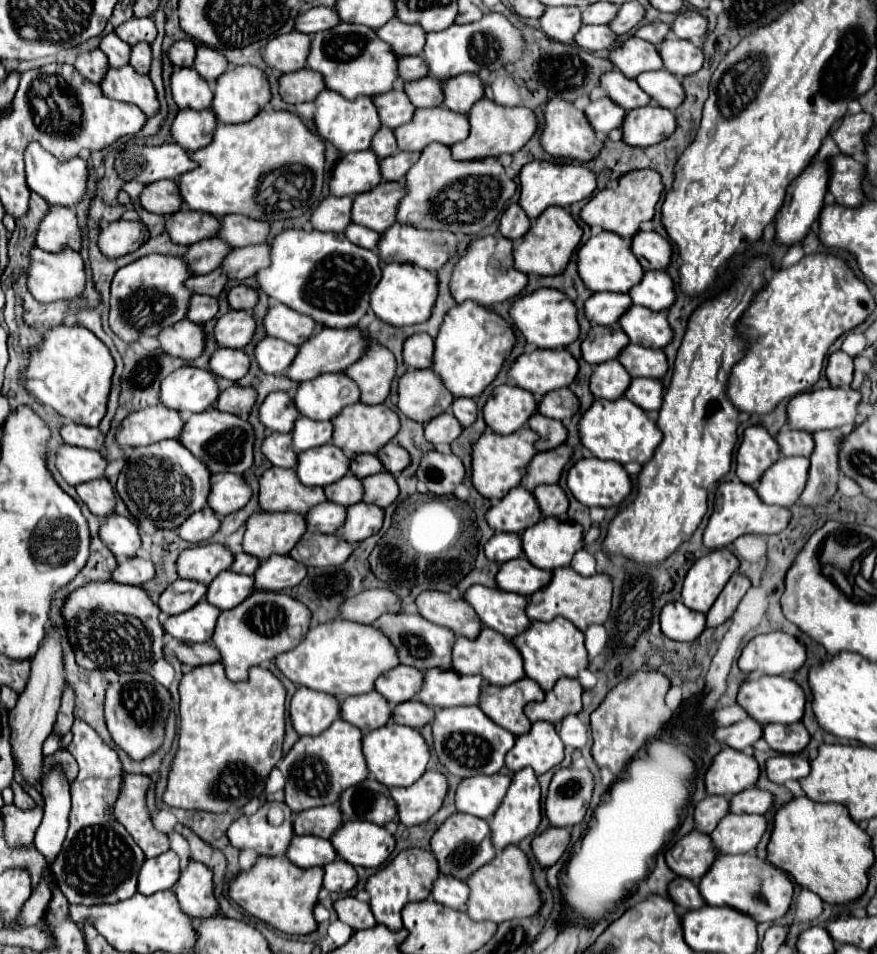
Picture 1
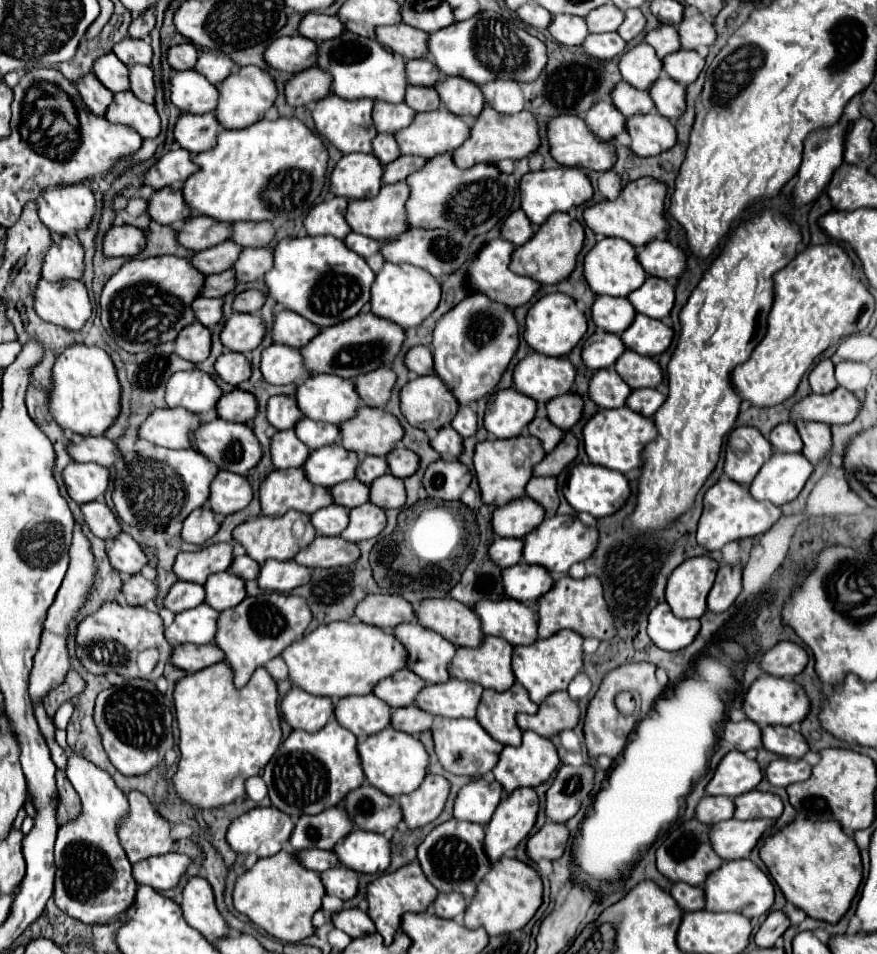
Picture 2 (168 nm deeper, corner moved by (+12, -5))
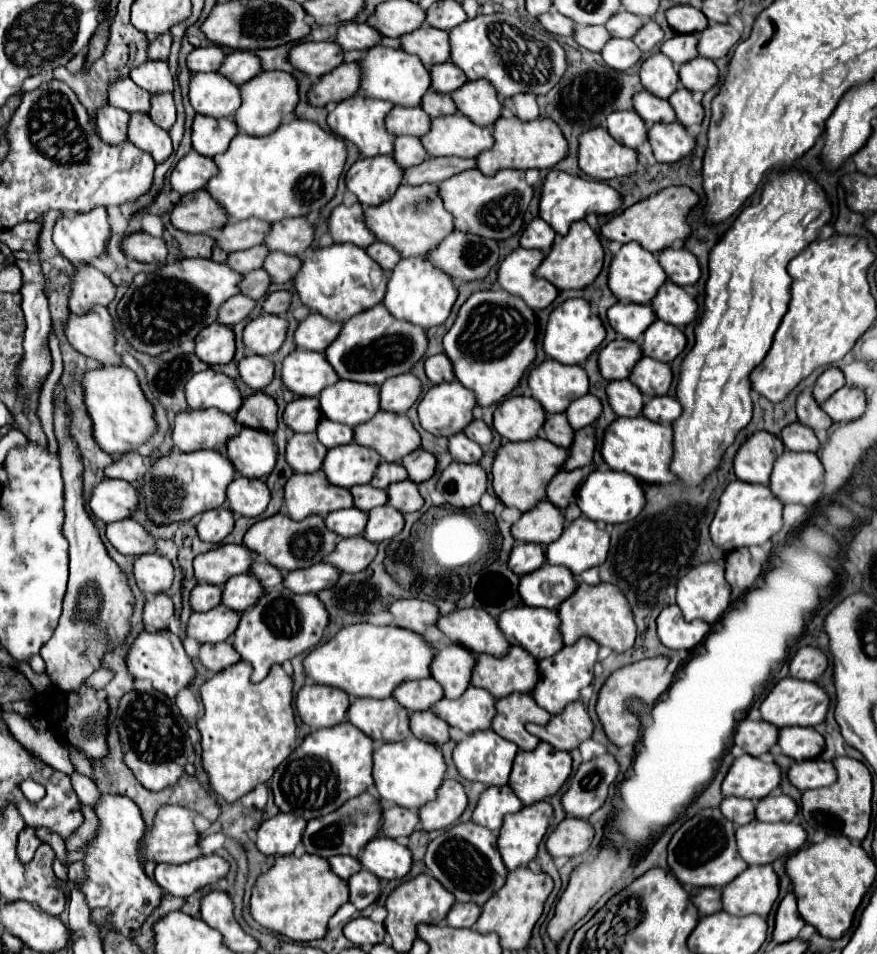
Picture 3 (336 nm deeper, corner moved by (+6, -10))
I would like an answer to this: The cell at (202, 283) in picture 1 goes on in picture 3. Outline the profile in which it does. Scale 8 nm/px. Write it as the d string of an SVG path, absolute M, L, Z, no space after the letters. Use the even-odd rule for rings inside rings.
M252 270L252 272L248 272L246 276L242 276L242 280L238 284L240 294L250 296L254 300L262 298L266 294L268 286L270 286L270 280L268 280L268 274L264 270Z

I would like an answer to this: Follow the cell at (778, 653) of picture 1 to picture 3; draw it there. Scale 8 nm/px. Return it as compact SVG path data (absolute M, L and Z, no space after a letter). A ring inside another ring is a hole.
M804 646L790 660L790 678L796 680L816 680L828 666L826 656L812 646Z

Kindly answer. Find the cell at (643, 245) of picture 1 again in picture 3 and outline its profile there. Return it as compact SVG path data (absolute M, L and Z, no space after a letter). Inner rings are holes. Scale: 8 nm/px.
M666 248L658 254L658 262L664 268L666 276L670 282L678 284L678 286L686 286L686 284L696 284L700 278L700 266L698 260L692 252L680 248Z

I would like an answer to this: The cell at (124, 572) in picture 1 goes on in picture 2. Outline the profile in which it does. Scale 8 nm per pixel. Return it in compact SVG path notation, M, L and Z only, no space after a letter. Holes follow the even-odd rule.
M132 575L130 579L124 581L124 587L118 599L122 605L144 607L148 601L154 601L156 595L158 595L158 589L152 581L148 581L142 575Z

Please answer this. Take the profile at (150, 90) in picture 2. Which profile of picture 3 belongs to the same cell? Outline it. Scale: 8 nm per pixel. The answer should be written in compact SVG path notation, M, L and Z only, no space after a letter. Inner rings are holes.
M160 92L160 94L152 94L150 100L150 112L148 116L164 130L170 130L174 120L176 120L176 108L174 108L174 100L170 92Z

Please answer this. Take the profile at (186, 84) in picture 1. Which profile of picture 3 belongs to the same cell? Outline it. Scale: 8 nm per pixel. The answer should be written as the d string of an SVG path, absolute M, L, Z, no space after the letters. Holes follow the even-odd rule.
M216 72L192 74L190 78L190 104L198 114L224 118L240 108L240 90L230 80Z

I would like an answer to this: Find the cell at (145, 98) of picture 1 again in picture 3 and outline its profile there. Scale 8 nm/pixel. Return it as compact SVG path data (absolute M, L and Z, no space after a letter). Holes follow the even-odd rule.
M130 114L128 140L144 152L150 152L154 162L164 162L172 154L172 142L168 132L156 126L148 114Z

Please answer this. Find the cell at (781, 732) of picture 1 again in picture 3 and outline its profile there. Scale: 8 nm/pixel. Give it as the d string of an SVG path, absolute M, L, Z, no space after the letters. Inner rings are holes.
M780 728L778 746L784 756L792 760L812 760L818 758L824 750L824 738L814 728Z

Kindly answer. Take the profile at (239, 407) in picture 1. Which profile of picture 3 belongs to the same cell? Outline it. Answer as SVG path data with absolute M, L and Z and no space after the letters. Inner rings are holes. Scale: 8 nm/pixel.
M256 392L242 402L242 406L236 412L236 422L240 426L274 432L276 430L276 412L278 412L276 402L270 396Z

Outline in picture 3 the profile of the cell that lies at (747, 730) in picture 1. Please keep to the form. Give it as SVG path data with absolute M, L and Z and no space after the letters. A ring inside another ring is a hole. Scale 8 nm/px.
M744 718L734 734L736 746L740 746L750 756L760 756L768 752L776 744L778 730L764 720L748 720Z

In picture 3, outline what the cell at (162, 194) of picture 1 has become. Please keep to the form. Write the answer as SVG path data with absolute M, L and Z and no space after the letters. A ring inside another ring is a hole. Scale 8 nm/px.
M196 190L184 194L178 204L168 212L170 222L174 228L182 232L204 234L222 228L228 222L228 216L220 212L220 206L204 194L204 190Z

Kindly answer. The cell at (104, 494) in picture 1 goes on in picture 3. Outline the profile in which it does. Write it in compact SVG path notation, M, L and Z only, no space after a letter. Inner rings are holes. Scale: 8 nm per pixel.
M130 518L106 524L106 538L120 554L128 556L140 556L154 548L154 542L148 532Z

